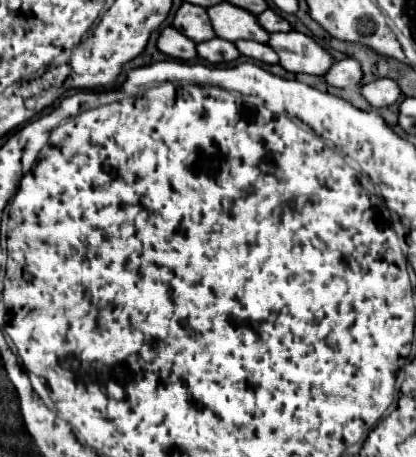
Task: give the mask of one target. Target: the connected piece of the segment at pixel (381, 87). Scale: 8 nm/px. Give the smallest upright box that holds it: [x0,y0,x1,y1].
[359,78,399,108]

